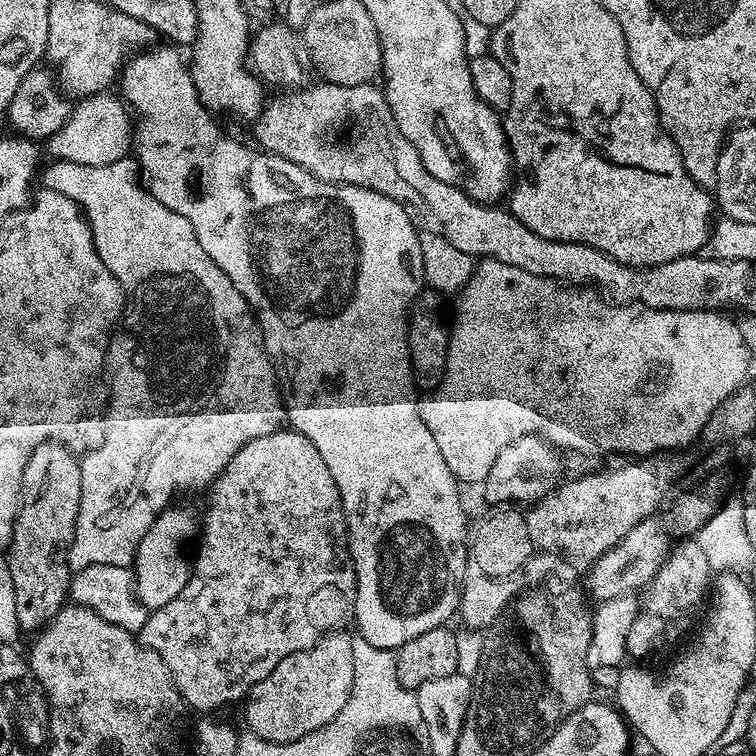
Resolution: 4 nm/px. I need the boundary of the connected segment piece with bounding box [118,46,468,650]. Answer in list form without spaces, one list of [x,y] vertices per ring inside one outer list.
[[[164,47],[168,48],[156,48],[153,52],[144,52],[130,64],[125,63],[118,80],[118,85],[120,84],[121,90],[124,91],[122,100],[134,113],[134,140],[136,144],[140,143],[139,171],[152,197],[170,210],[174,210],[174,214],[182,214],[182,218],[186,218],[186,222],[194,226],[194,234],[198,234],[202,250],[206,250],[206,254],[210,254],[210,258],[223,270],[226,278],[234,282],[241,300],[245,300],[252,309],[252,315],[260,325],[260,334],[264,337],[264,346],[268,350],[269,357],[276,362],[284,360],[284,368],[288,371],[288,384],[292,387],[292,397],[287,397],[286,400],[287,423],[305,436],[316,447],[318,454],[322,454],[322,462],[326,462],[330,474],[334,477],[334,486],[338,486],[344,521],[348,527],[348,550],[356,565],[354,624],[360,627],[359,639],[379,648],[398,650],[406,642],[410,642],[413,634],[447,625],[448,619],[452,615],[454,617],[457,615],[468,556],[466,528],[464,532],[464,508],[460,505],[462,488],[450,466],[446,466],[446,458],[442,458],[442,450],[438,450],[434,434],[430,434],[426,422],[422,422],[412,359],[408,353],[410,309],[417,303],[426,284],[420,245],[421,233],[409,209],[393,200],[391,196],[383,196],[372,188],[349,182],[339,184],[319,180],[302,165],[295,164],[286,157],[269,154],[264,150],[255,152],[254,149],[239,144],[234,137],[227,136],[212,121],[213,113],[200,101],[185,57],[183,60],[176,53],[179,51],[175,47]]]

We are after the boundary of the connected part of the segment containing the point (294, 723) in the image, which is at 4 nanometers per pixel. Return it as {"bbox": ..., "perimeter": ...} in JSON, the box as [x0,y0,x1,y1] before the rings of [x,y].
{"bbox":[243,630,354,744],"perimeter":[[[337,630],[318,641],[313,648],[306,650],[298,650],[298,654],[290,654],[290,658],[282,658],[282,662],[278,662],[278,666],[274,666],[274,670],[270,670],[270,674],[266,674],[266,678],[262,678],[262,682],[258,682],[249,690],[246,699],[243,701],[244,720],[248,723],[247,731],[251,735],[262,738],[271,744],[285,744],[286,742],[294,742],[298,738],[302,738],[306,734],[310,734],[314,730],[324,728],[329,724],[340,711],[346,706],[348,701],[348,693],[352,690],[352,667],[354,666],[354,650],[352,649],[353,637],[347,636],[347,631]]]}

